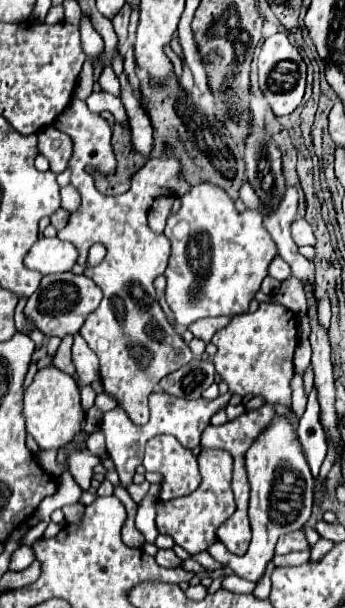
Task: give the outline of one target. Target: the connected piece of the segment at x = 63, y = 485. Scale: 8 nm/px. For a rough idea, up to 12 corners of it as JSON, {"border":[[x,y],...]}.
{"border":[[69,470],[57,476],[53,496],[41,500],[23,544],[39,540],[51,522],[51,512],[79,504],[83,490]]}

